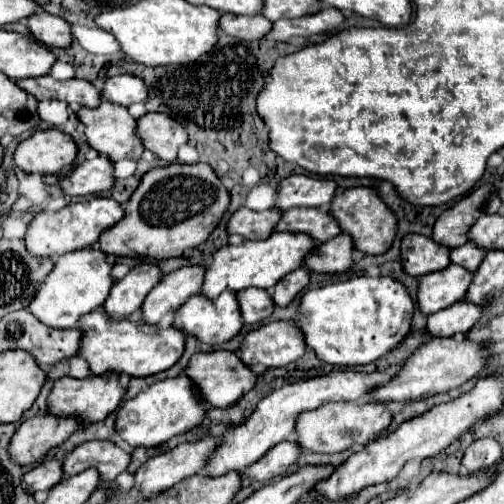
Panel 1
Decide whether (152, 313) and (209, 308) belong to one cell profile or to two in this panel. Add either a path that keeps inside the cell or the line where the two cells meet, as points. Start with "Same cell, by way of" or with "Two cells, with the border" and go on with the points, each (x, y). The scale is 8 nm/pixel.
Two cells, with the border (175, 313), (192, 296), (197, 295), (197, 293), (201, 293)

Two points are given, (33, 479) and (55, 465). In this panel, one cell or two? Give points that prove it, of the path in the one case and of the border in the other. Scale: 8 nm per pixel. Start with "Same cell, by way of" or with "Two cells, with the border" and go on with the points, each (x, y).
Same cell, by way of (49, 478)

